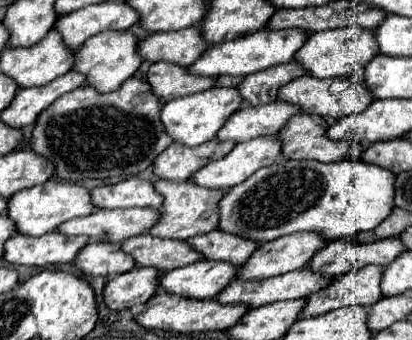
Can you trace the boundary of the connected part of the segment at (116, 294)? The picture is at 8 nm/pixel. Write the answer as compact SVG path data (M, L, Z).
M137 266L131 272L111 278L105 286L105 304L111 310L125 310L145 304L157 292L157 278L161 270Z

